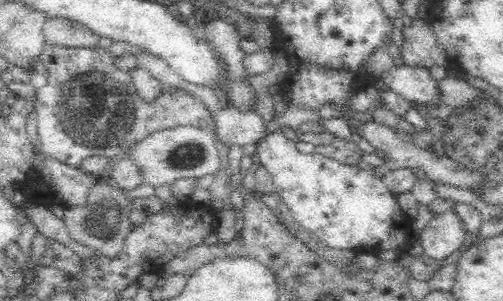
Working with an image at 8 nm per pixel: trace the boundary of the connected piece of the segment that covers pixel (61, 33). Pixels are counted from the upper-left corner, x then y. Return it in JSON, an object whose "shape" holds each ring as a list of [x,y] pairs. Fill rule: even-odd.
{"shape":[[[60,18],[48,19],[43,25],[43,34],[46,43],[67,48],[96,47],[100,40],[97,34],[85,26]]]}

